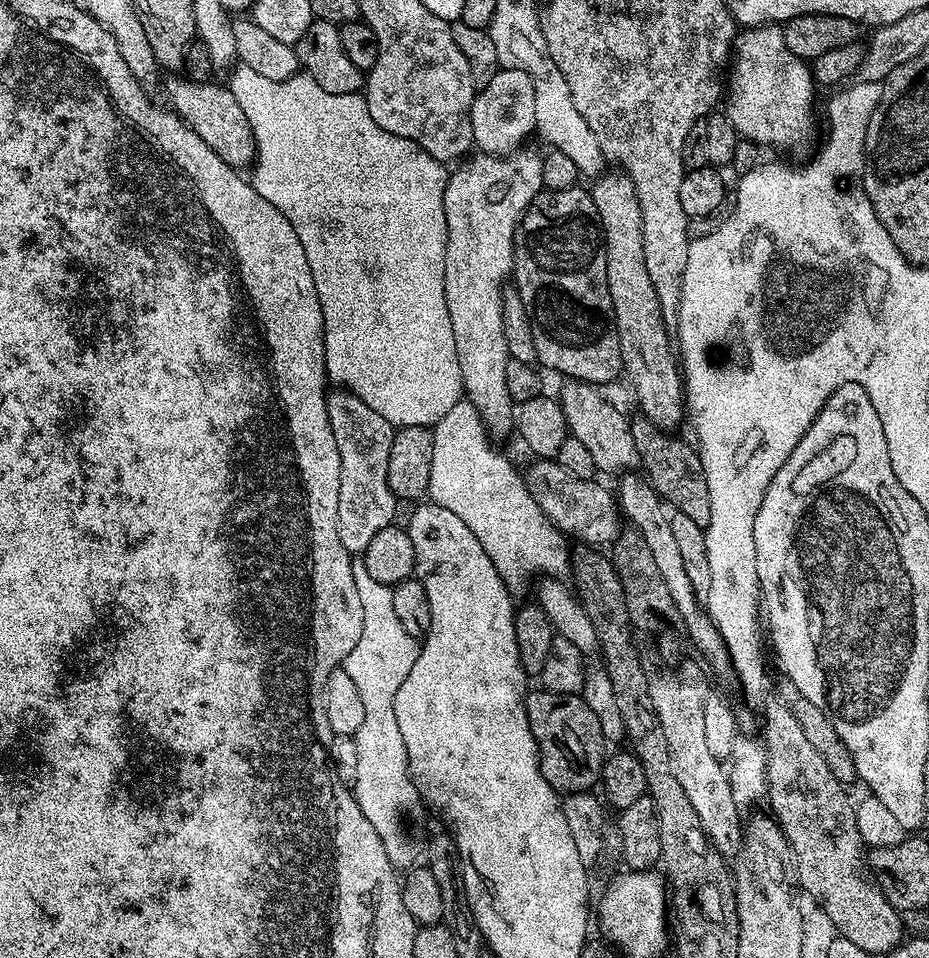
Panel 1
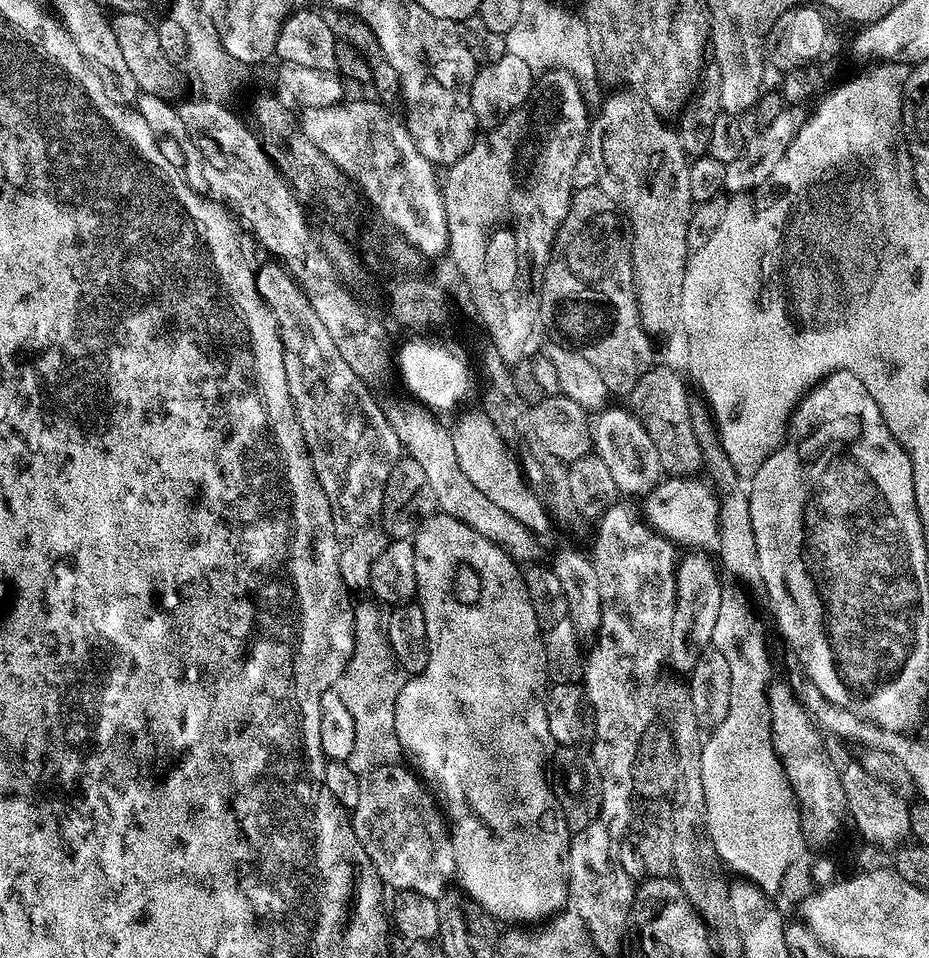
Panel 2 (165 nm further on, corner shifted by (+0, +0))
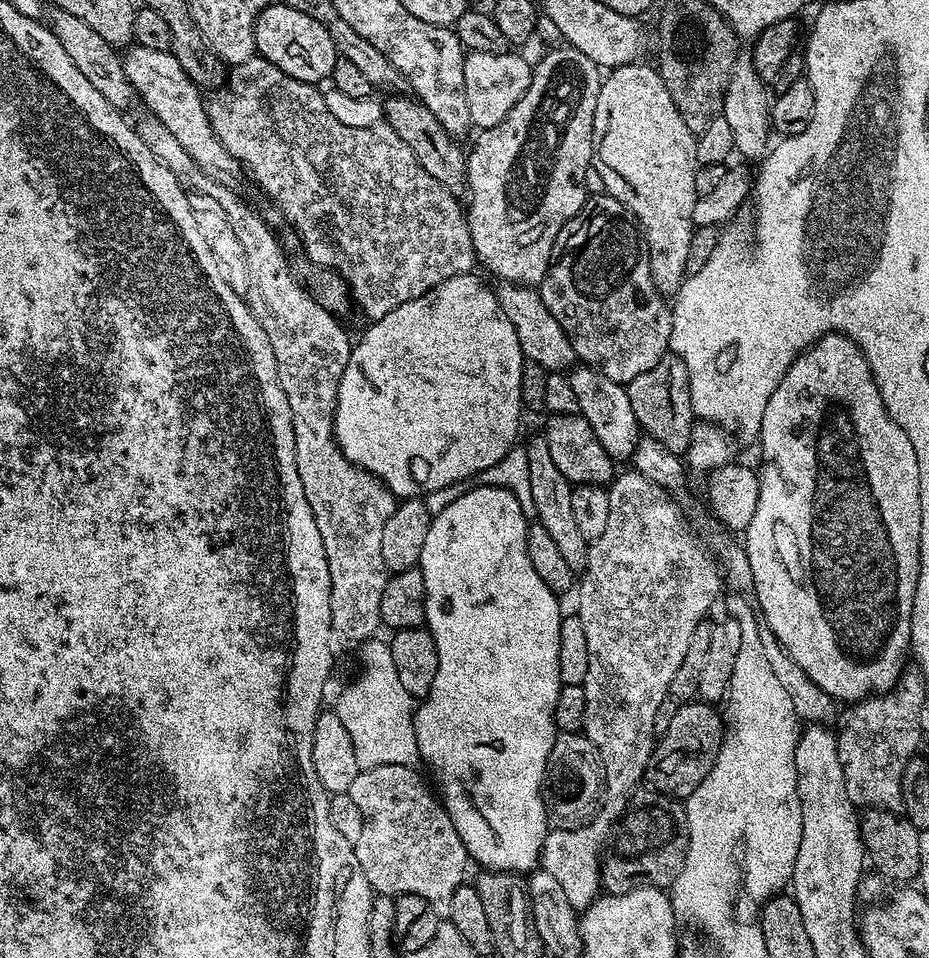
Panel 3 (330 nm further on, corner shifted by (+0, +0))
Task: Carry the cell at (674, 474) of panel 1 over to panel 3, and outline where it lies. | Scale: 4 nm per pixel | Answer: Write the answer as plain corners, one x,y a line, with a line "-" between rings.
671,354
663,356
658,366
650,366
646,374
638,374
627,385
630,406
634,410
634,418
640,423
647,435
653,436
666,450
677,454
687,453
692,442
694,417
692,415
692,389
686,362
680,356

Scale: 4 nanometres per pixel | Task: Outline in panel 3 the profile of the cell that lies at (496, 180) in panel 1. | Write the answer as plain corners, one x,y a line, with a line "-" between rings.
567,46
559,47
554,49
553,52
546,53
540,61
535,61
530,86
526,90
526,94
522,94
518,106
514,106
514,110
510,110
510,114
506,114
506,118
502,122
498,122
498,126
483,129
479,133
480,137
472,144
472,152
470,148
467,153
468,186
466,192
468,195
467,200
469,200
468,204
466,200
466,215
470,238
476,251
477,261
481,265
484,263
497,276
497,281
500,282
511,282
525,286
539,285
540,281
544,279
549,264
552,263
552,248
556,244
556,239
562,230
562,226
570,218
574,218
580,213
581,206
589,197
587,189
584,188
583,178
592,162
592,127
594,126
594,110
598,106
598,90
600,89
602,72
601,69
596,67
596,63
593,60
586,58
586,54
582,54
582,50

